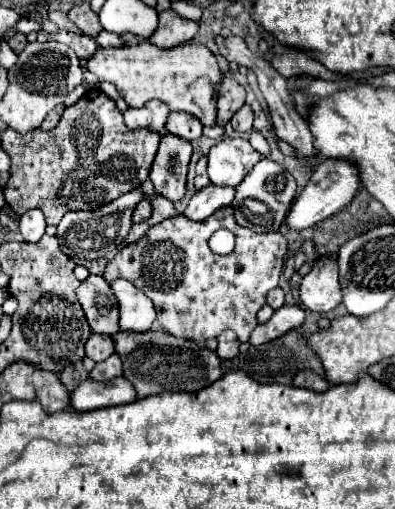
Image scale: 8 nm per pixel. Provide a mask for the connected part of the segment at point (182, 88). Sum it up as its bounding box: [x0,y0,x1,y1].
[86,40,222,126]

